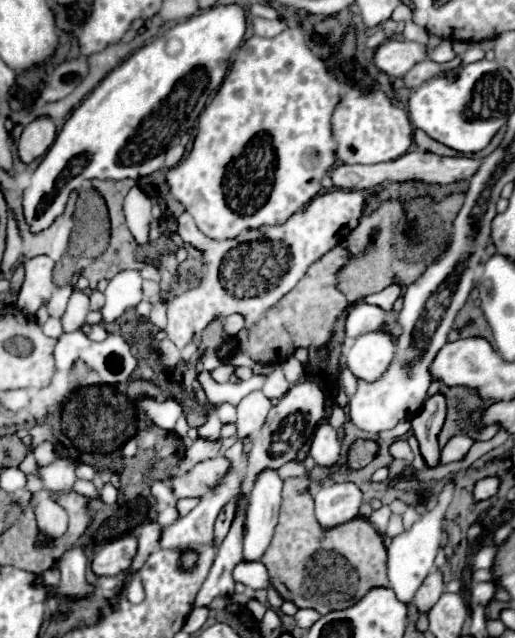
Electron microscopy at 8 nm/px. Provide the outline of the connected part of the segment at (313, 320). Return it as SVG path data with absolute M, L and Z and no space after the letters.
M340 243L314 265L310 265L302 281L298 281L298 285L286 297L282 297L282 301L278 301L278 305L274 305L274 309L270 309L266 317L262 317L262 321L248 329L246 353L250 359L264 365L282 363L286 361L286 355L292 355L298 347L310 345L316 345L322 357L322 345L326 343L326 339L330 339L336 317L340 315L342 309L350 305L346 297L336 289L336 271L346 263L346 259L348 251L344 249L344 243Z

